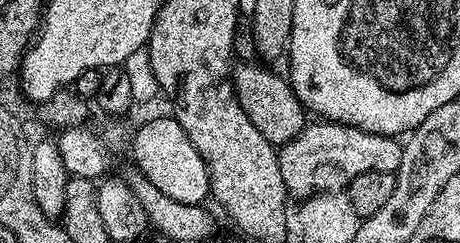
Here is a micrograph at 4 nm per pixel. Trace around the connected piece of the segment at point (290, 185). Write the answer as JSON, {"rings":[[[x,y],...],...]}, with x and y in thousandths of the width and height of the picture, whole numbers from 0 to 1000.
{"rings":[[[722,502],[665,506],[663,531],[633,584],[609,597],[602,646],[607,704],[615,712],[620,786],[630,811],[648,807],[661,831],[693,790],[739,790],[780,716],[850,708],[861,716],[876,605],[870,572],[789,543],[752,510]]]}

